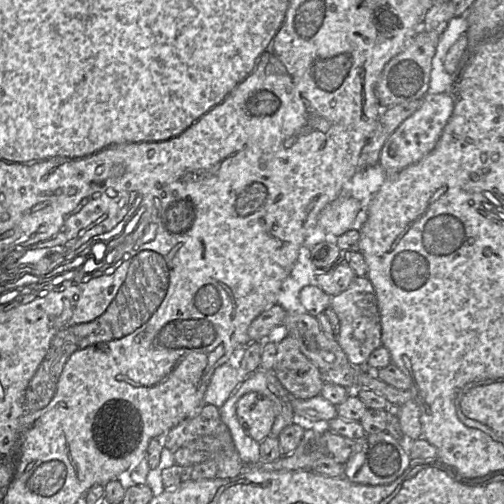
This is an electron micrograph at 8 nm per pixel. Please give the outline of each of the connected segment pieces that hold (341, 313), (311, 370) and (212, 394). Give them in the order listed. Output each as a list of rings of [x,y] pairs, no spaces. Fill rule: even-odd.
[[[356,276],[348,289],[331,297],[330,307],[339,318],[340,332],[337,341],[349,363],[356,368],[365,367],[371,353],[383,345],[381,316],[373,284],[367,276]]]
[[[291,336],[277,344],[273,373],[292,397],[301,400],[320,395],[324,384],[321,370],[302,353]]]
[[[223,364],[215,369],[204,395],[204,403],[220,409],[237,387],[247,379],[239,368]]]

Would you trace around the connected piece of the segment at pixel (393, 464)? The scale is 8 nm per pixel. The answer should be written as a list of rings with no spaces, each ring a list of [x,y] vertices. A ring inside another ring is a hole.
[[[387,432],[366,434],[355,441],[358,441],[358,449],[344,467],[344,476],[350,482],[367,486],[387,485],[402,476],[412,464],[405,442],[396,440]]]

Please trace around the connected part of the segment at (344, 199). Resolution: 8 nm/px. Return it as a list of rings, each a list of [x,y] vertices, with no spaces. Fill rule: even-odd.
[[[341,194],[319,214],[318,226],[328,235],[340,236],[352,228],[360,203],[349,194]]]

